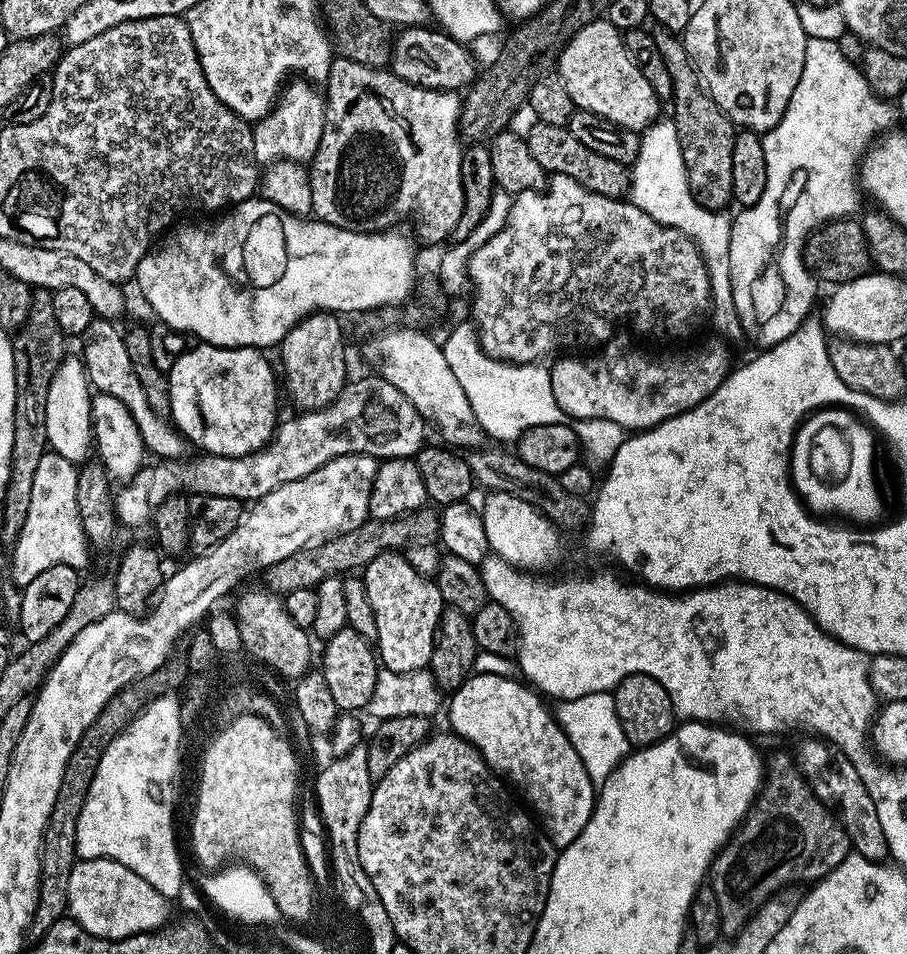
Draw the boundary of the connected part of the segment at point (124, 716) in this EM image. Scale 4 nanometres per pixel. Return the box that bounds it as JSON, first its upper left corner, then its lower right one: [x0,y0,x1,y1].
[34,687,152,933]

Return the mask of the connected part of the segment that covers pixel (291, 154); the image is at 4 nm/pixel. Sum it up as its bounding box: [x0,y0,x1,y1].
[252,78,325,165]

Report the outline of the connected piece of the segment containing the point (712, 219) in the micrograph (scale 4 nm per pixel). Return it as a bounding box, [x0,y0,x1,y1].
[628,119,746,344]

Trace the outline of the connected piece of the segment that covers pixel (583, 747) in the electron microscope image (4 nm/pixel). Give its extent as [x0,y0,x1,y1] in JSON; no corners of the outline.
[554,692,630,785]

